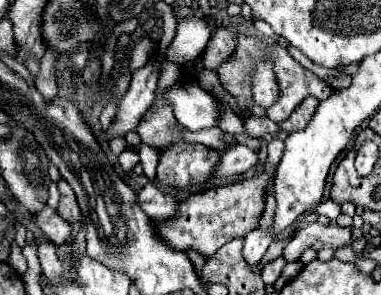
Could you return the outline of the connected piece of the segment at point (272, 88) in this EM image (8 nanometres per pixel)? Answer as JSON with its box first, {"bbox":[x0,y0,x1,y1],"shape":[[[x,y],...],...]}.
{"bbox":[252,59,278,107],"shape":[[[264,59],[254,71],[252,71],[252,93],[254,93],[254,101],[260,107],[270,107],[276,97],[278,97],[278,83],[274,79],[274,71],[270,67],[272,63],[268,59]]]}

